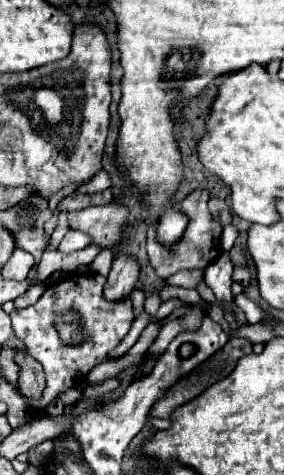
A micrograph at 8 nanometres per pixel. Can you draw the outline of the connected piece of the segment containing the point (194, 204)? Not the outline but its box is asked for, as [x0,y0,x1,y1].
[147,188,223,278]

